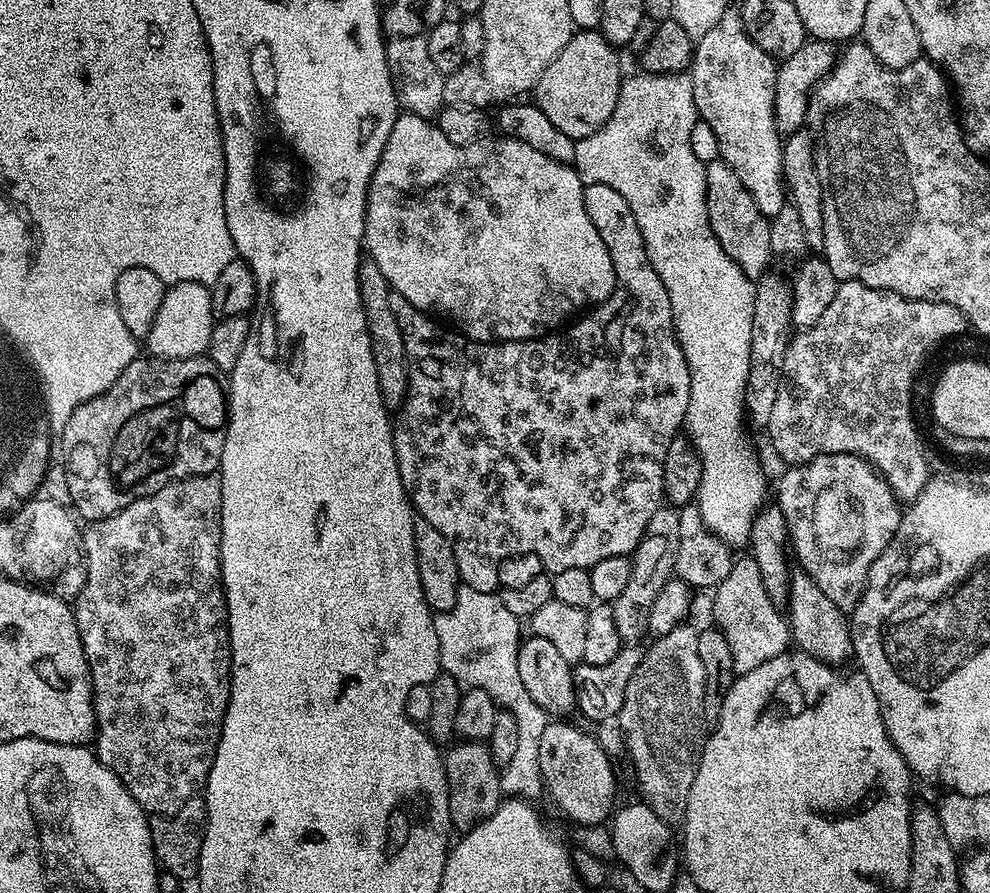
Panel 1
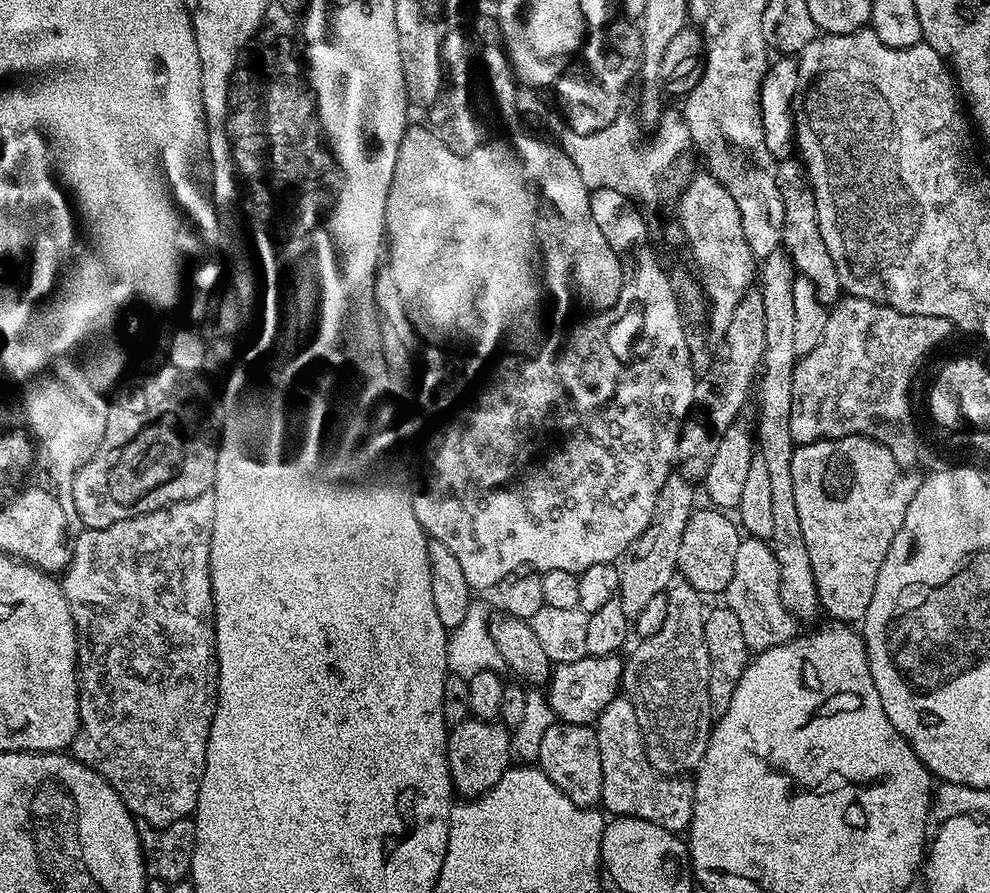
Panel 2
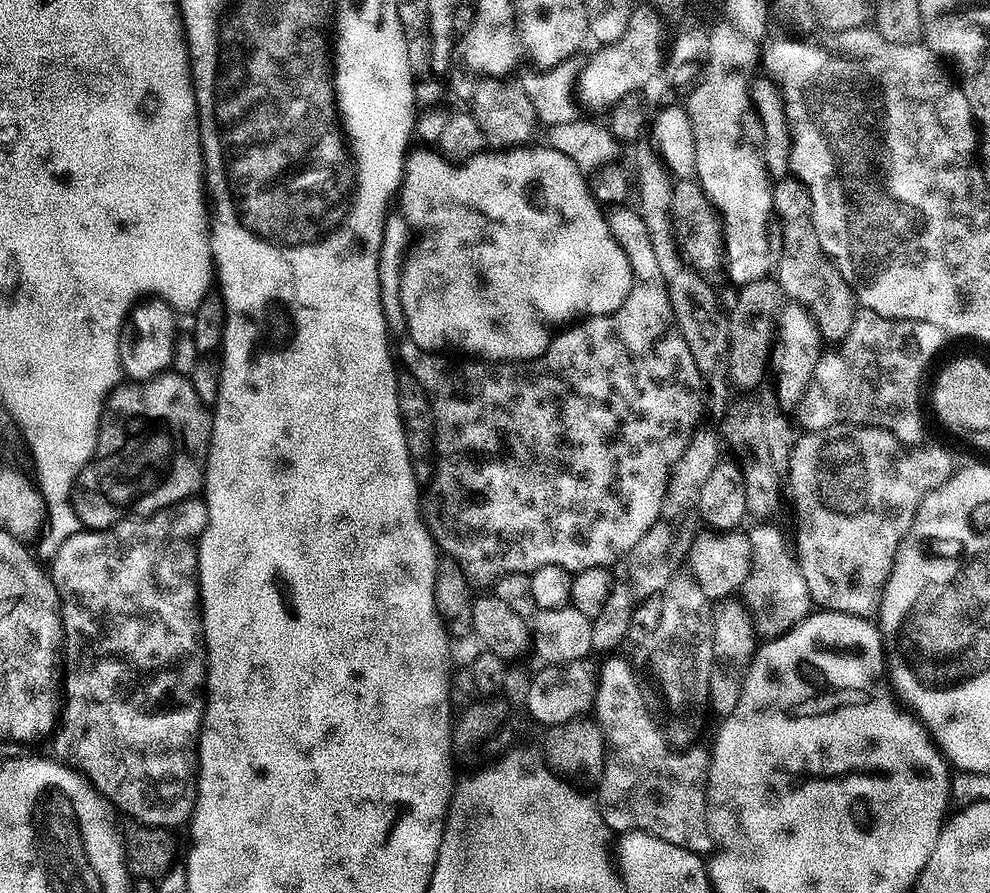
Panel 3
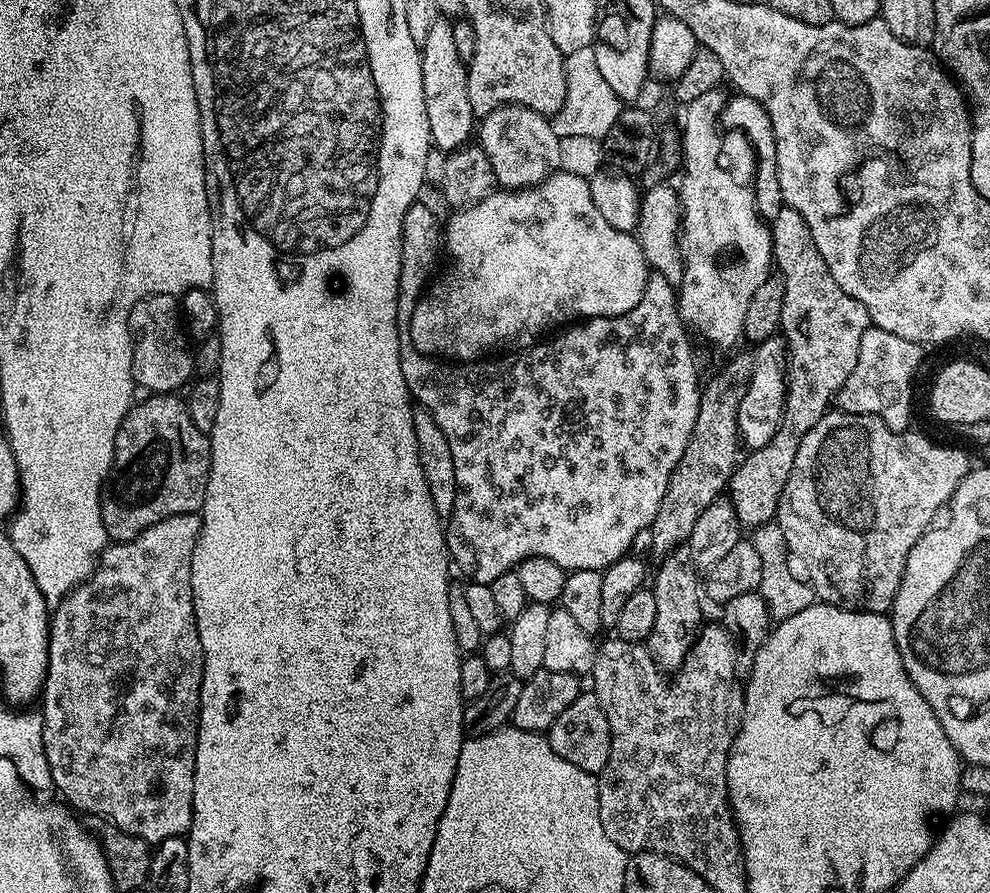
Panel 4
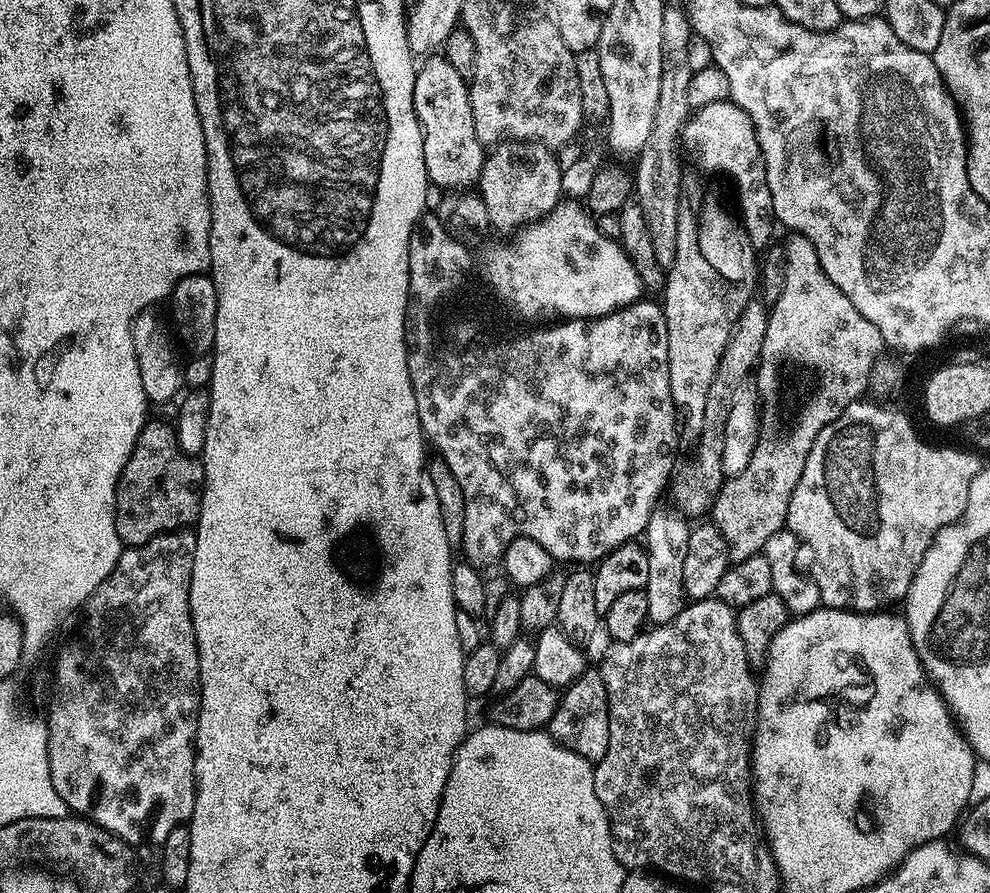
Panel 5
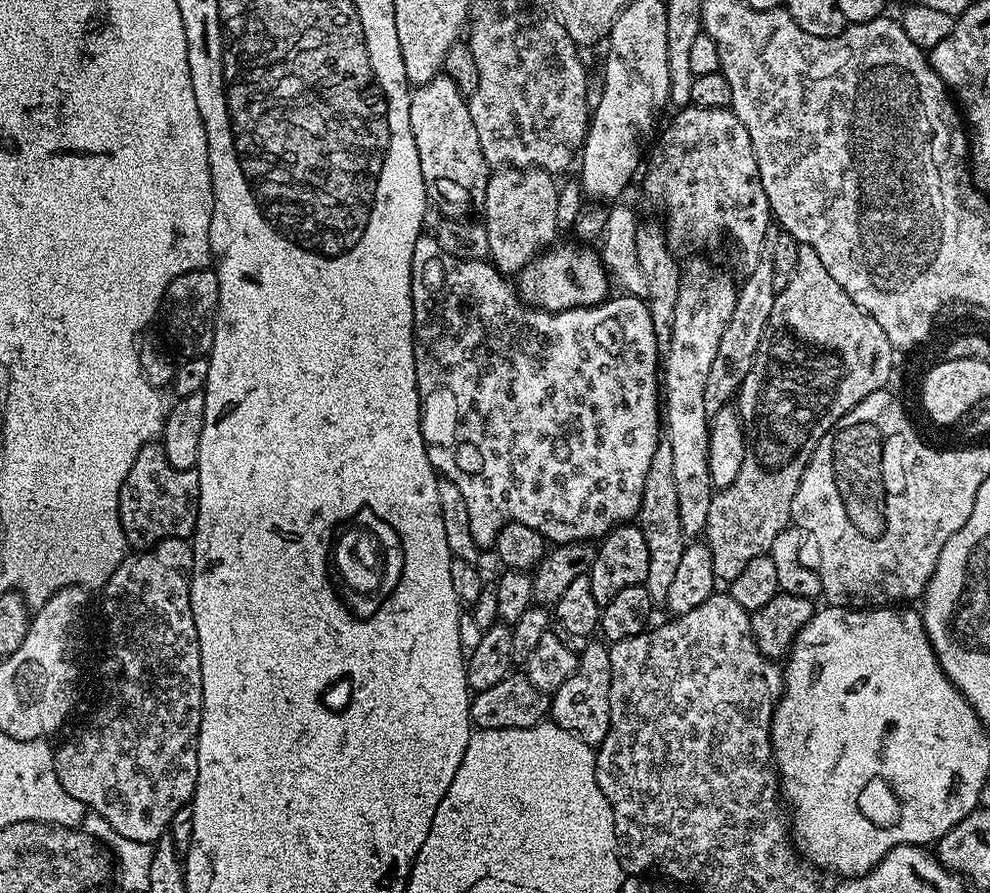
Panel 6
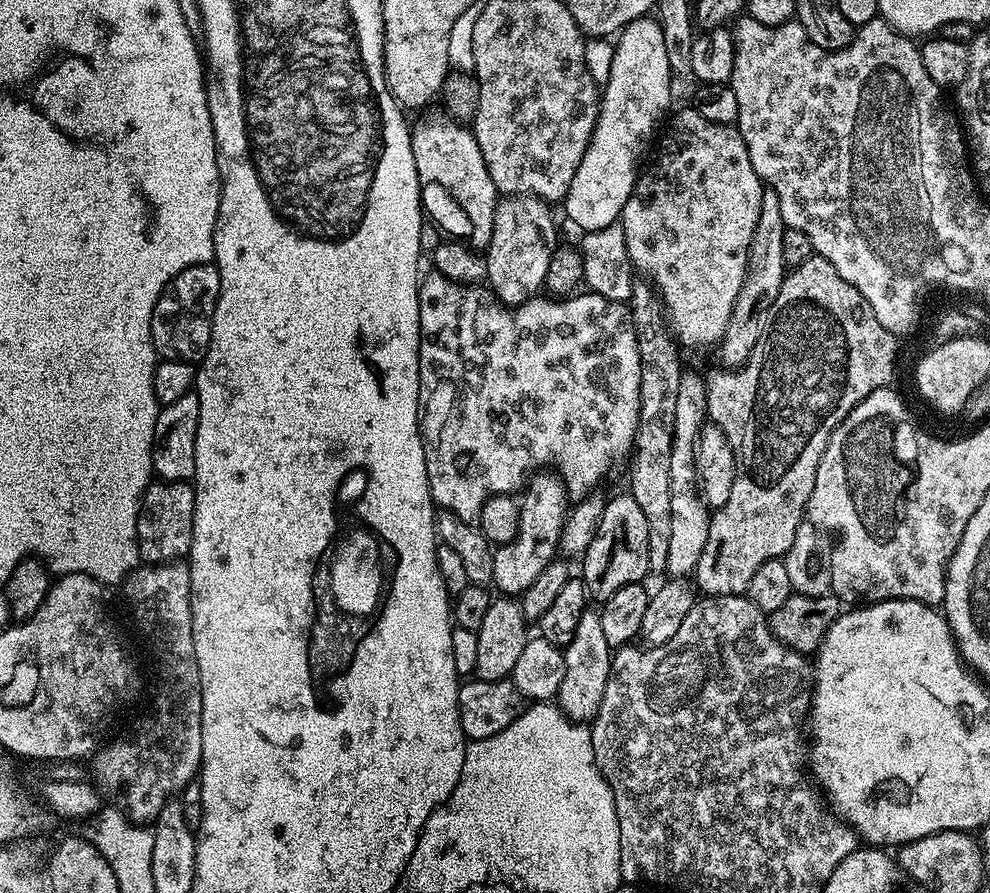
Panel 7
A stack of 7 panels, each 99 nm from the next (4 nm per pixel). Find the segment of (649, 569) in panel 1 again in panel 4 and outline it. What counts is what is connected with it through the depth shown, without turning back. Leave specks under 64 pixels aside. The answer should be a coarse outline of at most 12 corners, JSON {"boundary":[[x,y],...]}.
{"boundary":[[748,354],[703,385],[690,442],[650,525],[652,552],[687,545],[738,467]]}

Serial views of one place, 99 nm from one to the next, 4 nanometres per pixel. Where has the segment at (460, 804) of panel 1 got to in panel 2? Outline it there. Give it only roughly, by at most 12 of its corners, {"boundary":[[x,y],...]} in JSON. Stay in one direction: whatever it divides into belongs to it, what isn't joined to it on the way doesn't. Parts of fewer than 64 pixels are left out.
{"boundary":[[469,718],[448,733],[455,795],[475,798],[506,774],[503,723]]}

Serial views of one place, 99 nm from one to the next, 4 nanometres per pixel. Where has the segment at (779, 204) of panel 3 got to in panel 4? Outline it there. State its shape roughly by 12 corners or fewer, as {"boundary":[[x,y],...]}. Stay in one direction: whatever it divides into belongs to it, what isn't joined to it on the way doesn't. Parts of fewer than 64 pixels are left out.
{"boundary":[[787,206],[770,221],[788,343],[777,432],[732,473],[741,525],[775,517],[802,438],[858,362],[868,307]]}

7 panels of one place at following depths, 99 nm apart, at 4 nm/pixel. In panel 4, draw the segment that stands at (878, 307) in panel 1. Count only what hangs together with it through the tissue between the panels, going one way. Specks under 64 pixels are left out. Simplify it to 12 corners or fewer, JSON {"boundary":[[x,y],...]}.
{"boundary":[[870,326],[835,407],[909,431],[925,349]]}

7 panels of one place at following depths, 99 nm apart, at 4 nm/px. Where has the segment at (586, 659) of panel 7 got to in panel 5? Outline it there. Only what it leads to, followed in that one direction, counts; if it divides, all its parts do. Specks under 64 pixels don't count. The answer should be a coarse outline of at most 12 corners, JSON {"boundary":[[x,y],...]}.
{"boundary":[[586,670],[546,731],[590,761],[610,746],[606,682]]}

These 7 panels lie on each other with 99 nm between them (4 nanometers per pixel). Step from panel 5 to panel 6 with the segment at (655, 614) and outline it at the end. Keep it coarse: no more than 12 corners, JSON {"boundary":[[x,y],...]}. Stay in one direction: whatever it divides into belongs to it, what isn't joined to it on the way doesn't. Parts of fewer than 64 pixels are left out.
{"boundary":[[654,450],[638,523],[650,570],[643,585],[664,602],[686,545],[674,458]]}

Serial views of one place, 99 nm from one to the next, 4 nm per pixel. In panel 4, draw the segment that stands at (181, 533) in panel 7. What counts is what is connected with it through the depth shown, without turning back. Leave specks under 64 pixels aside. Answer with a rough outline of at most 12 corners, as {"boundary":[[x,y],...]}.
{"boundary":[[176,394],[126,414],[98,509],[112,542],[204,507],[209,433]]}

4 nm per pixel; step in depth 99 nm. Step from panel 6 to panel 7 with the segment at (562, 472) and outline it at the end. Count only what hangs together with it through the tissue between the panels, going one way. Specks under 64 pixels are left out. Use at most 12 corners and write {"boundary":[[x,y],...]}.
{"boundary":[[420,282],[433,501],[631,457],[629,305]]}

